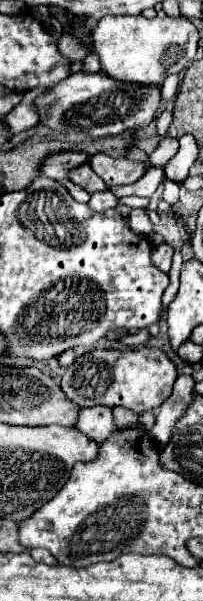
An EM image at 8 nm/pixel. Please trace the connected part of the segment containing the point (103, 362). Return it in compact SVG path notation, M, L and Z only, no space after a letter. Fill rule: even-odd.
M158 348L138 350L92 350L74 360L62 376L62 392L78 406L124 406L138 414L156 410L172 394L178 372L168 356Z

